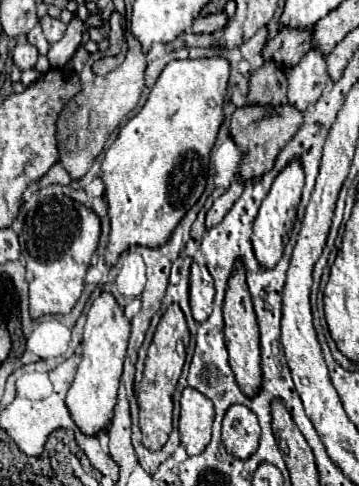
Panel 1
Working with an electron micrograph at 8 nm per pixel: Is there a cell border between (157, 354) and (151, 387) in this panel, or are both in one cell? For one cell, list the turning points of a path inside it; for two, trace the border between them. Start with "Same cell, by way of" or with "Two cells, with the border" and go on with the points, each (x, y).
Same cell, by way of (157, 390)

